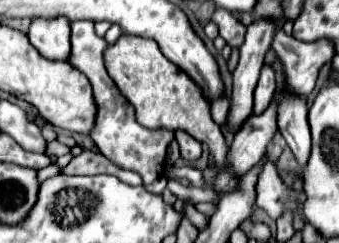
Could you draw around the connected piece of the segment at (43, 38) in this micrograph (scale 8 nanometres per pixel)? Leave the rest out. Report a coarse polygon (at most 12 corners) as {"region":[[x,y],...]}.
{"region":[[33,17],[27,37],[43,57],[67,61],[71,21]]}

